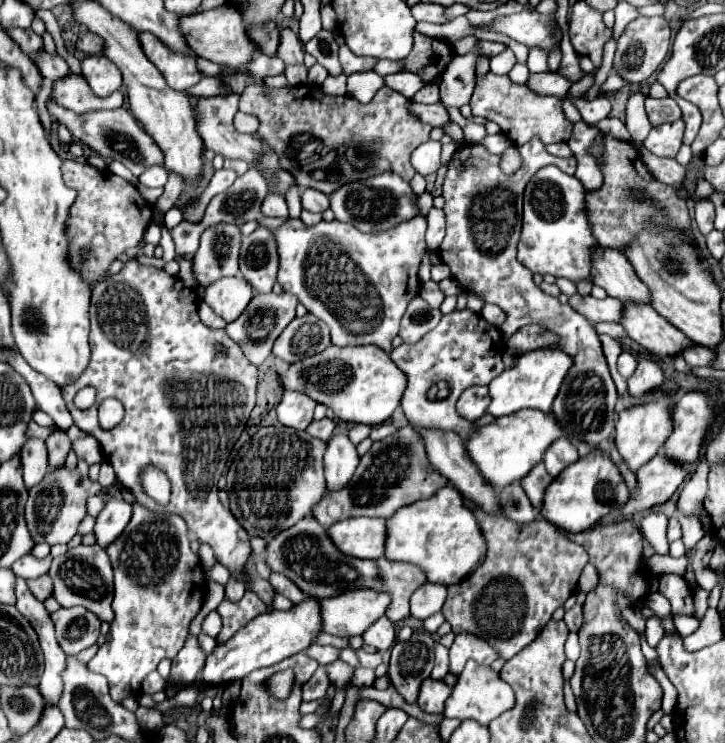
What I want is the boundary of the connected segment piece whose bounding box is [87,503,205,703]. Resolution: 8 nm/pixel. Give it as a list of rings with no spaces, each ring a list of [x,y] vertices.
[[[139,503],[133,505],[133,517],[127,529],[123,529],[123,535],[119,535],[119,539],[115,539],[115,543],[107,547],[107,553],[115,575],[115,619],[111,623],[105,643],[99,647],[97,655],[87,663],[87,667],[93,673],[101,673],[107,677],[111,697],[119,703],[127,695],[137,697],[141,693],[141,681],[153,669],[157,669],[159,661],[163,657],[175,657],[183,647],[189,635],[189,625],[203,605],[205,571],[199,563],[197,553],[189,549],[187,523],[183,523],[183,517],[169,511],[151,511]]]

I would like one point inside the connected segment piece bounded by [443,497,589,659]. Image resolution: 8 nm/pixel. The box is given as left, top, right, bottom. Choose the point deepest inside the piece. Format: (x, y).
(530, 569)

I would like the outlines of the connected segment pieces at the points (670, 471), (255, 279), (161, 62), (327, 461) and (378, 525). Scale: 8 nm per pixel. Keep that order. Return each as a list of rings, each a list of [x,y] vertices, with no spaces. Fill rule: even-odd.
[[[661,453],[637,471],[637,493],[629,497],[627,503],[617,507],[617,513],[625,519],[637,511],[653,509],[665,503],[685,481],[689,471],[681,465],[669,463]]]
[[[259,225],[243,239],[239,267],[245,281],[259,293],[269,293],[277,281],[279,255],[271,229]]]
[[[139,33],[139,41],[147,59],[163,73],[167,85],[175,91],[187,91],[203,77],[203,73],[197,67],[195,55],[171,51],[161,39],[157,39],[151,33]]]
[[[339,433],[327,441],[323,465],[325,465],[327,491],[343,489],[349,483],[349,479],[353,477],[353,473],[359,465],[359,455],[347,435]]]
[[[353,517],[339,521],[327,529],[335,547],[341,553],[359,559],[379,559],[383,557],[385,545],[385,519]]]

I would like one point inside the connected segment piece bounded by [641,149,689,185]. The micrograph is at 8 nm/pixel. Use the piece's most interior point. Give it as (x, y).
(668, 171)

